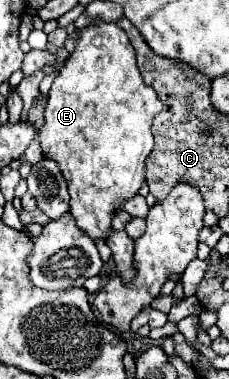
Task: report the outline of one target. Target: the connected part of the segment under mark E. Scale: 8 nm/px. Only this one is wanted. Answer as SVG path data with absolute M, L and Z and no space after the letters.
M92 18L92 22L78 32L76 50L64 62L60 74L56 76L44 110L44 126L38 132L44 156L56 160L68 182L70 192L70 212L76 224L92 238L106 238L110 230L110 218L118 206L132 198L144 182L144 162L154 148L152 120L162 104L156 92L144 84L140 70L136 66L134 48L122 28L114 22L106 24L102 18Z

